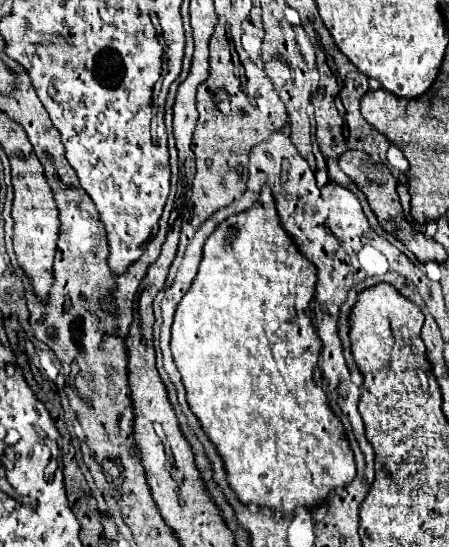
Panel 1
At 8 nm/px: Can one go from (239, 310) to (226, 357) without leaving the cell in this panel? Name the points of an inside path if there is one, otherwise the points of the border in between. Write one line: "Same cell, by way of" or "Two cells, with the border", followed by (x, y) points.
Same cell, by way of (235, 334)

